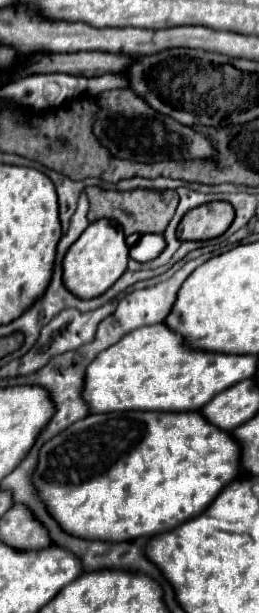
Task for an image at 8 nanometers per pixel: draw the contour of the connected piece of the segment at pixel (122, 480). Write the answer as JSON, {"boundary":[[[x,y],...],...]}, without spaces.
{"boundary":[[[107,412],[89,414],[63,430],[39,452],[39,464],[33,484],[47,504],[49,512],[73,536],[131,540],[157,536],[199,516],[217,498],[217,494],[237,478],[241,468],[241,444],[237,438],[211,424],[201,412]]]}

